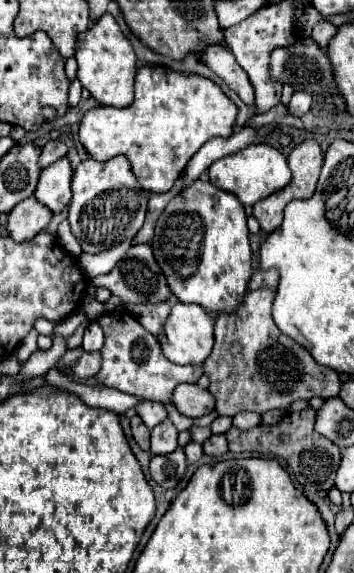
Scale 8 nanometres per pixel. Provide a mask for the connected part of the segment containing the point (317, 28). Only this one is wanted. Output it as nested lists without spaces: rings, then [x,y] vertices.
[[[320,19],[320,21],[314,25],[314,29],[312,29],[310,37],[312,37],[320,47],[326,47],[326,45],[328,45],[328,41],[336,35],[336,31],[338,31],[338,27],[336,27],[336,25],[332,25],[332,23],[330,23],[330,21],[326,21],[326,19]]]

